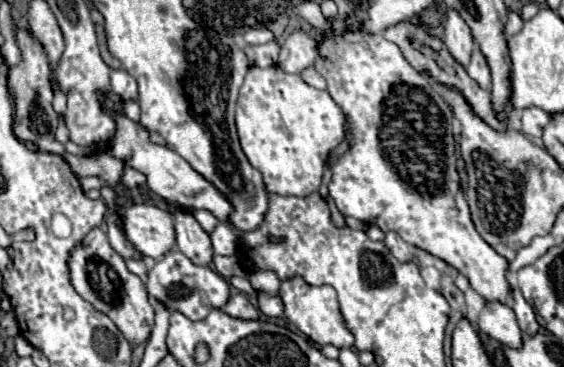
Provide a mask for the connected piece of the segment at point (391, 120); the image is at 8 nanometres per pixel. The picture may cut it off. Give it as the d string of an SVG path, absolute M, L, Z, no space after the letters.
M344 32L338 38L324 40L318 50L320 54L314 66L326 78L330 96L348 116L354 138L350 150L332 166L334 174L328 186L336 208L344 216L378 226L382 232L398 232L408 244L454 266L486 302L508 304L512 296L512 286L506 276L508 260L494 252L494 248L476 232L468 202L460 188L450 104L438 94L434 84L402 56L400 48L394 42L388 42L382 34Z

